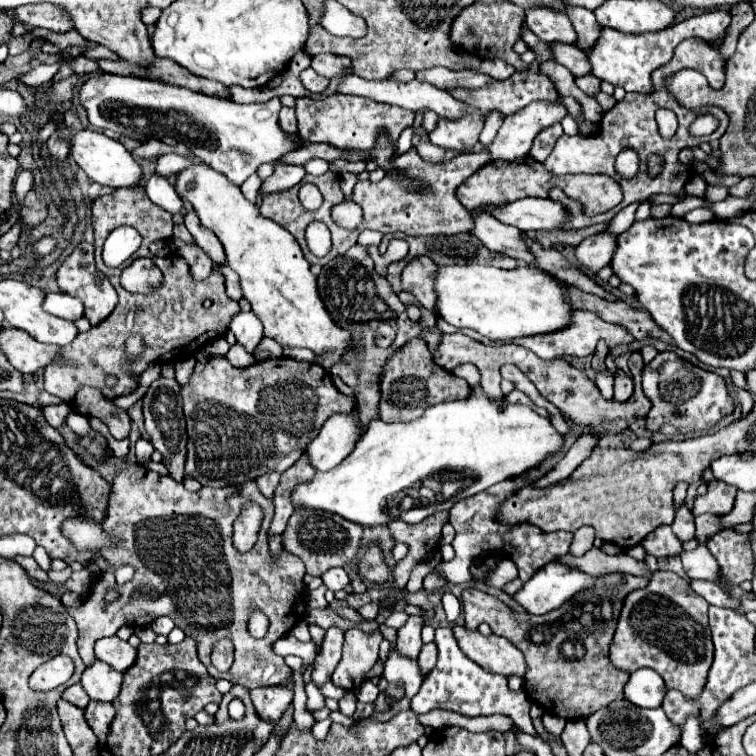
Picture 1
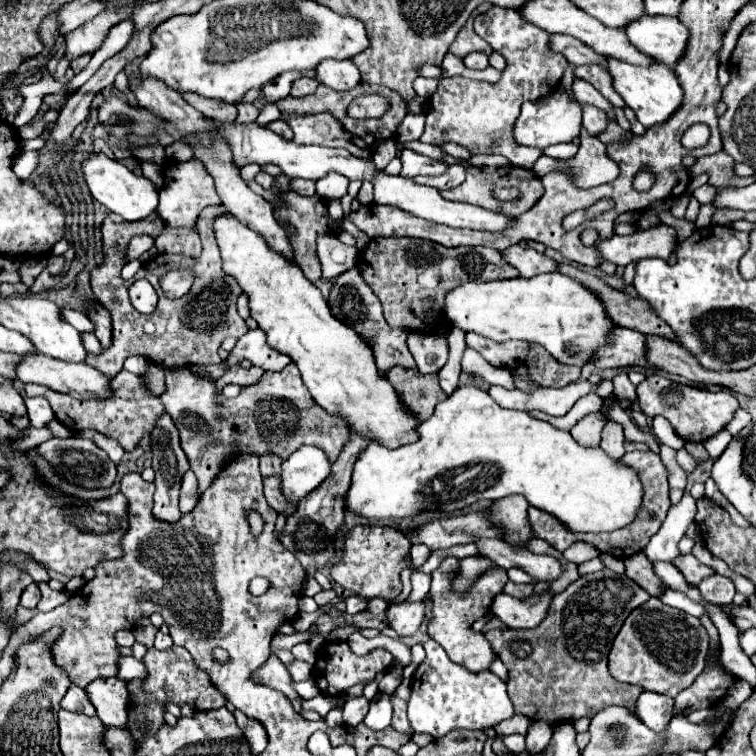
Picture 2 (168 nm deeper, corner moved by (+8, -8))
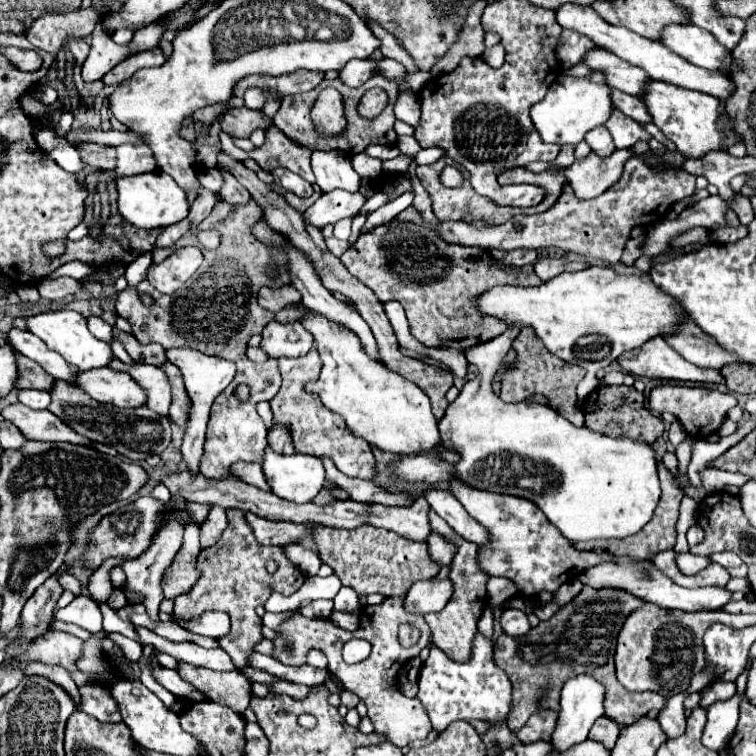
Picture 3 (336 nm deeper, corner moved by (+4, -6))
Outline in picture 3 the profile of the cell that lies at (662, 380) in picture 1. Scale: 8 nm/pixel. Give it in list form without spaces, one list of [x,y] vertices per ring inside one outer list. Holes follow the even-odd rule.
[[[656,386],[650,394],[650,408],[654,412],[672,412],[676,414],[676,418],[682,422],[686,434],[694,436],[694,438],[708,438],[710,434],[718,432],[718,428],[722,426],[728,410],[732,406],[736,406],[736,398],[732,394],[722,394],[718,390],[710,390],[710,388],[688,388],[688,386]]]

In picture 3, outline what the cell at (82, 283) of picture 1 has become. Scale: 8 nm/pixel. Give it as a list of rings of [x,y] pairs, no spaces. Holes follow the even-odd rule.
[[[114,328],[114,338],[122,340],[126,352],[132,356],[134,362],[152,364],[152,366],[162,366],[166,362],[164,348],[158,344],[140,344],[134,336],[128,336],[126,332],[120,332],[118,328]]]

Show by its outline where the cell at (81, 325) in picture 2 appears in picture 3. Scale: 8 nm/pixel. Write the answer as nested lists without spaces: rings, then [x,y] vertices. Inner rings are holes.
[[[90,316],[90,318],[88,318],[88,330],[90,330],[98,340],[112,342],[112,326],[106,324],[102,318]]]

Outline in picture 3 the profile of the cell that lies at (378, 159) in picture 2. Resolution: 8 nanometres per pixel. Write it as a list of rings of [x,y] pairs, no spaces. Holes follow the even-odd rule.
[[[336,189],[328,194],[322,194],[304,212],[304,222],[322,230],[326,224],[336,224],[346,216],[354,216],[364,202],[366,202],[366,196],[362,196],[360,192],[348,194],[344,190]]]

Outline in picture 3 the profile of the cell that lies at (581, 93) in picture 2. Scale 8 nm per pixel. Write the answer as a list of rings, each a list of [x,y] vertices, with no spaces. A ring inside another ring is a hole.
[[[614,110],[614,114],[606,122],[606,128],[610,130],[616,148],[630,148],[638,140],[648,142],[652,138],[638,122],[634,122],[632,118],[626,118],[620,110]]]

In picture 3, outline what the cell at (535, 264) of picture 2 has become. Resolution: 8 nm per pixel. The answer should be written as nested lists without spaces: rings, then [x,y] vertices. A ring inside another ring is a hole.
[[[538,258],[536,262],[536,276],[542,278],[544,282],[562,274],[562,272],[578,272],[590,266],[588,262],[578,262],[578,260],[566,260],[566,258]]]

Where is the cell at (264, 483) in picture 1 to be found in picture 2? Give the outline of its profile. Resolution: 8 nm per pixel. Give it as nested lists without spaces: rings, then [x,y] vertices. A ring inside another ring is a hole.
[[[264,454],[260,456],[260,472],[264,478],[270,476],[280,476],[282,474],[282,460],[274,454]]]

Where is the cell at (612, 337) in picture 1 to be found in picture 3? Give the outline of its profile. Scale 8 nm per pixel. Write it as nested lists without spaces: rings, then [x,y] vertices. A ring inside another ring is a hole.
[[[654,338],[644,346],[630,350],[618,358],[622,370],[650,378],[650,380],[682,380],[682,382],[706,382],[724,384],[720,370],[700,368],[684,360],[664,338]]]

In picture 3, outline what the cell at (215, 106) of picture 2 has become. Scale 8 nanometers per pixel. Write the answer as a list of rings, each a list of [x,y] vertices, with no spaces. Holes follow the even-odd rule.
[[[234,108],[220,118],[220,128],[234,138],[250,138],[254,130],[268,130],[272,126],[272,118],[266,118],[262,110]]]

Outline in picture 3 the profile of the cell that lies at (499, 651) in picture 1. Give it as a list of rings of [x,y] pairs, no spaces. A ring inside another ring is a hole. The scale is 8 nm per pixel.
[[[430,510],[428,514],[430,518],[430,528],[434,532],[444,534],[450,542],[454,542],[458,546],[458,552],[452,560],[452,572],[450,572],[450,580],[454,582],[454,594],[450,598],[450,602],[444,606],[444,610],[440,612],[432,612],[426,614],[426,622],[432,628],[432,642],[436,648],[440,648],[442,652],[448,654],[448,658],[458,660],[458,662],[466,662],[470,658],[470,648],[472,648],[472,638],[476,634],[476,624],[478,618],[484,610],[484,606],[488,606],[488,598],[486,598],[486,580],[488,576],[478,568],[478,546],[474,546],[472,542],[460,538],[458,534],[454,534],[454,530],[450,530],[450,526],[438,516],[434,514],[434,510]]]

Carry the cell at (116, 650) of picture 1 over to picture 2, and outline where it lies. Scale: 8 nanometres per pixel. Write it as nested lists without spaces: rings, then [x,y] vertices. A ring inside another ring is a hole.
[[[120,656],[118,658],[118,678],[122,680],[134,680],[134,678],[144,678],[146,676],[146,668],[140,660],[132,658],[132,656]]]

